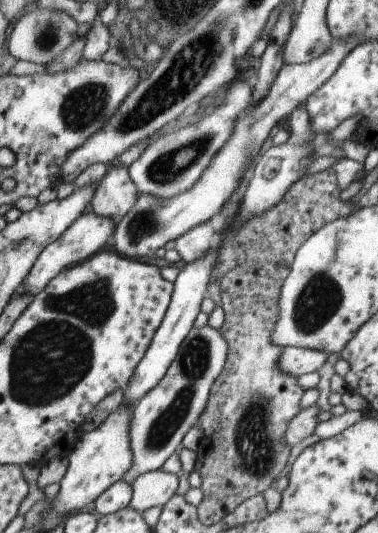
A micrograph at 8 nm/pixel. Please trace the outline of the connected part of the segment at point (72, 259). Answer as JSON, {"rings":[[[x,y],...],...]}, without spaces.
{"rings":[[[94,212],[91,214],[82,213],[72,224],[70,228],[65,230],[62,237],[57,238],[54,242],[51,242],[46,249],[39,254],[37,262],[33,266],[30,274],[25,278],[22,283],[22,293],[31,296],[32,299],[43,292],[47,288],[47,284],[59,276],[65,269],[76,266],[75,264],[81,264],[85,260],[97,255],[100,251],[105,250],[105,244],[109,242],[109,238],[113,236],[116,226],[114,221],[105,215],[97,215]]]}

